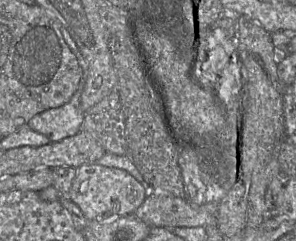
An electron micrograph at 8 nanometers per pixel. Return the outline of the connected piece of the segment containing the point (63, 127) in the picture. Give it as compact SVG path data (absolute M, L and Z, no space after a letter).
M82 79L70 101L35 115L27 122L27 126L45 135L50 142L61 141L77 134L85 117L85 111L80 103L81 92Z

